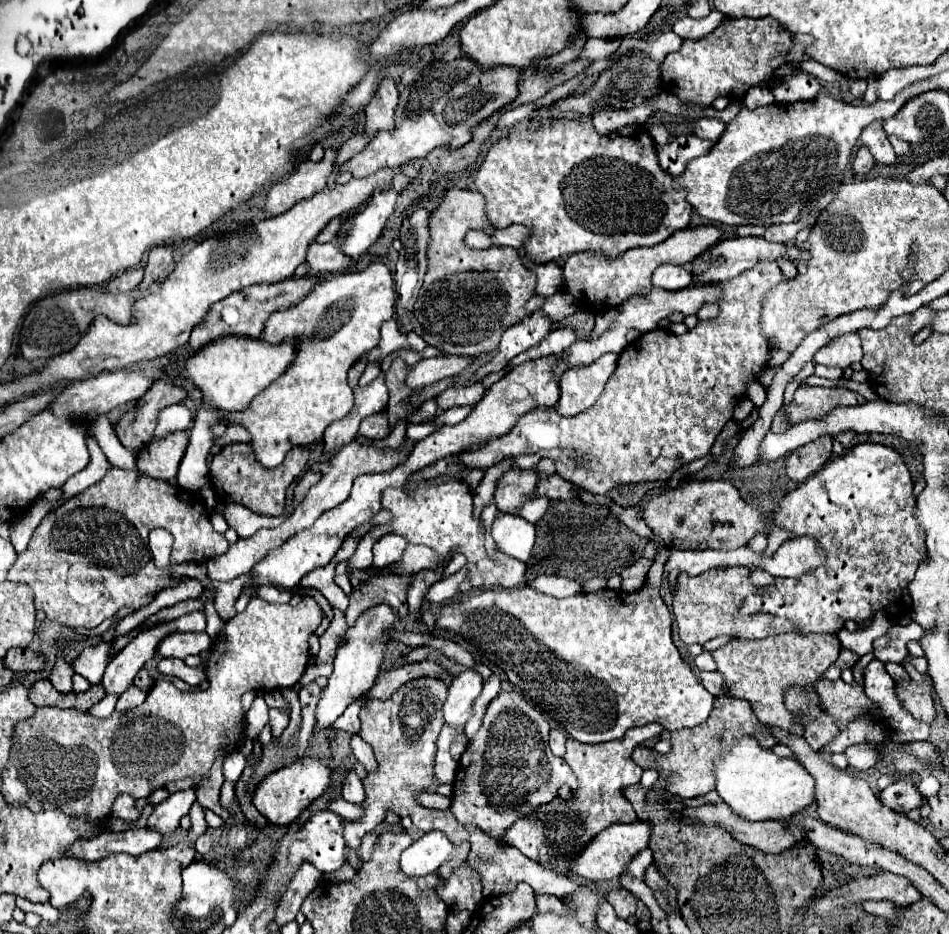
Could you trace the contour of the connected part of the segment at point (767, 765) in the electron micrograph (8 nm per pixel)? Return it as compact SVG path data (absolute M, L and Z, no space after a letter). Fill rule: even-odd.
M743 736L733 748L715 760L717 794L733 810L749 822L791 818L815 800L815 784L809 772L789 758L779 758L773 750L763 750L753 736Z

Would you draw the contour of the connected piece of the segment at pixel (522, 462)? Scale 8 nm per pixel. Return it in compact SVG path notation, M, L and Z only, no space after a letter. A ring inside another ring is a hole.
M532 454L532 455L522 455L516 458L513 458L515 465L522 469L535 469L538 462L542 459L540 455Z

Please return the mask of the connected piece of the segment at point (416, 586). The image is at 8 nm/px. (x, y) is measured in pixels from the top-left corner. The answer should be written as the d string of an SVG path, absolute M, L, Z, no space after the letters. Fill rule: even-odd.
M439 568L439 570L421 570L421 572L411 576L409 590L407 590L407 602L409 602L409 616L413 620L421 616L419 608L421 608L423 596L427 594L427 588L441 578L441 574L443 574L443 568Z

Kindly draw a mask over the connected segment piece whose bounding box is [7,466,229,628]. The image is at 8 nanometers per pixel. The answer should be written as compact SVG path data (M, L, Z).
M111 466L107 474L81 494L69 498L61 508L51 512L41 520L25 552L21 552L11 566L7 580L29 584L35 592L35 606L41 608L49 620L71 628L97 628L105 618L115 616L121 608L129 606L139 610L155 600L155 596L169 588L163 584L171 580L169 568L157 568L149 552L149 532L153 528L165 528L173 534L173 552L171 566L183 562L207 562L213 556L225 554L229 542L223 534L217 534L207 520L207 508L201 502L201 496L169 482L161 482L141 474L137 468L123 470Z

